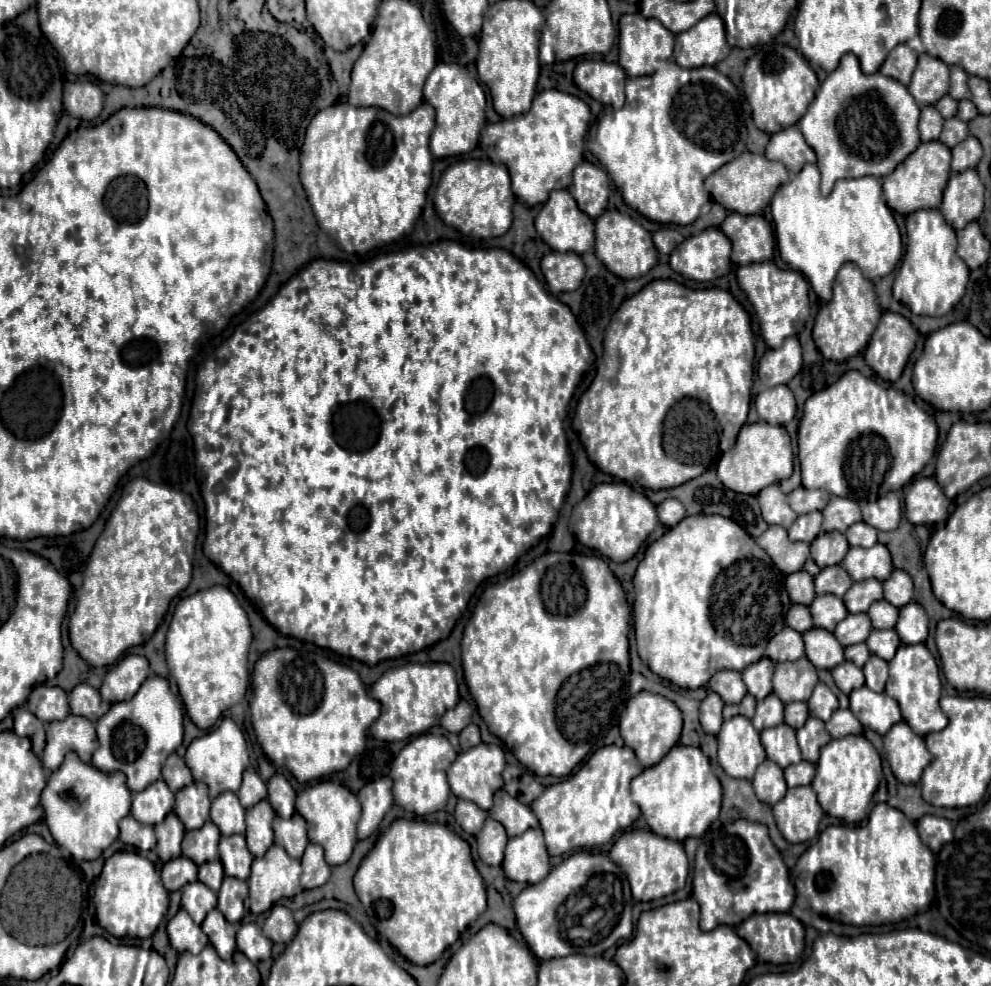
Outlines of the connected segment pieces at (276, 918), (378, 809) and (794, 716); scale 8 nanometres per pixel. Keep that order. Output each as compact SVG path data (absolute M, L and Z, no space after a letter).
M275 905L269 911L269 917L265 919L263 933L273 941L273 943L289 943L297 931L297 923L293 919L291 909L283 905Z
M381 777L377 781L367 783L359 793L359 803L361 803L361 819L359 819L359 839L369 837L385 813L393 805L393 793L391 793L391 777Z
M787 703L785 705L785 723L791 725L793 729L803 727L807 717L809 717L807 703Z

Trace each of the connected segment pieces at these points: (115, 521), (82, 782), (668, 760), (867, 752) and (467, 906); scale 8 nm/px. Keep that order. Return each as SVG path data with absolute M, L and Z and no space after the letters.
M137 477L123 487L119 503L115 505L83 570L83 583L75 594L75 613L69 617L71 645L89 665L111 665L129 647L141 645L153 637L171 599L191 581L193 566L188 553L194 553L198 531L199 517L189 493L153 483L145 477Z
M69 751L63 765L49 775L41 805L55 843L67 849L75 861L93 861L119 837L119 821L131 811L131 791L121 771L99 771Z
M687 745L671 747L671 751L655 767L647 767L639 773L631 781L631 793L651 831L675 841L701 837L719 817L723 795L721 783L715 777L709 759L699 747Z
M847 735L843 739L833 739L827 743L827 747L823 747L817 761L817 775L811 787L815 789L819 805L825 813L847 823L857 823L867 815L867 807L879 785L879 777L881 757L871 741L863 735Z
M395 819L387 827L361 861L355 873L355 891L379 937L387 939L415 965L429 965L437 961L441 953L453 945L469 923L473 923L487 907L485 883L471 859L469 843L455 835L447 825L417 819Z

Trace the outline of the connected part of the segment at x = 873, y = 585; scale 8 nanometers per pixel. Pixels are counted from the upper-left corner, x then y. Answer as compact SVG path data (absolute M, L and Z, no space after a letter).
M877 579L855 581L851 585L851 591L843 595L843 601L849 613L867 611L875 601L881 601L881 599L883 599L883 587L881 587L881 581Z

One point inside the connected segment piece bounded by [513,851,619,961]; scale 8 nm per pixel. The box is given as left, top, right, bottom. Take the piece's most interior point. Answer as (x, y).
(535, 907)

